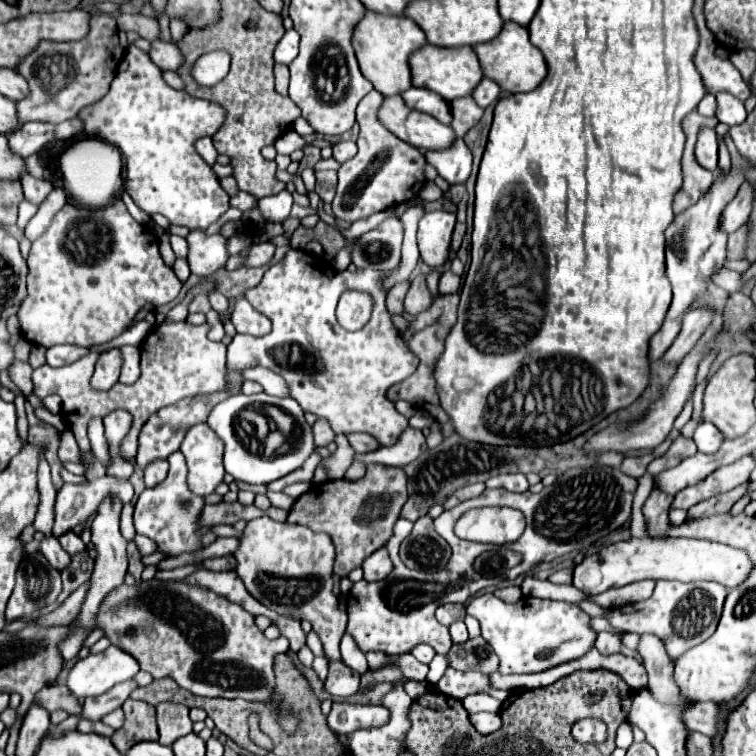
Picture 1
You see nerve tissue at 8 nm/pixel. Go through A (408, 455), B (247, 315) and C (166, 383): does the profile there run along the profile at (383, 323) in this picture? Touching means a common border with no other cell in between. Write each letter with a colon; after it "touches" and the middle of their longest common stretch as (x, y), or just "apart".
A: touches (396, 441)
B: touches (261, 313)
C: touches (226, 361)

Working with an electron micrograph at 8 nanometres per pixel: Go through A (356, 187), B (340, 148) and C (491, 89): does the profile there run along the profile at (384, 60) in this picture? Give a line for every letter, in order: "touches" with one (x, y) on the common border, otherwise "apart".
A: touches (379, 91)
B: apart
C: apart

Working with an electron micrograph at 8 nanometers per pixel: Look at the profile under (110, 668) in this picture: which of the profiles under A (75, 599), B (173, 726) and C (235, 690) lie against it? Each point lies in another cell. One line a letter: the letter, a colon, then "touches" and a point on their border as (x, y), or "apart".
A: apart
B: apart
C: touches (127, 653)

